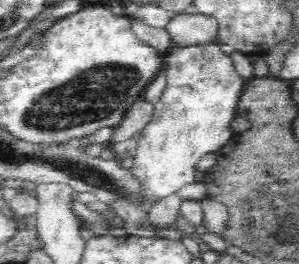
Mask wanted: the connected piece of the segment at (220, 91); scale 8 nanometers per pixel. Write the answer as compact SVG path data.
M219 43L204 44L204 46L186 46L186 48L172 48L164 58L166 69L166 88L162 98L154 104L149 121L141 130L142 138L137 145L132 166L129 168L131 176L139 184L139 191L134 198L120 195L118 200L110 202L108 208L118 218L122 228L128 235L135 237L150 237L151 231L146 229L147 209L157 201L176 194L186 184L195 180L196 164L204 154L217 154L234 136L231 129L232 120L237 117L237 108L245 88L244 80L235 70L230 55L226 55Z

